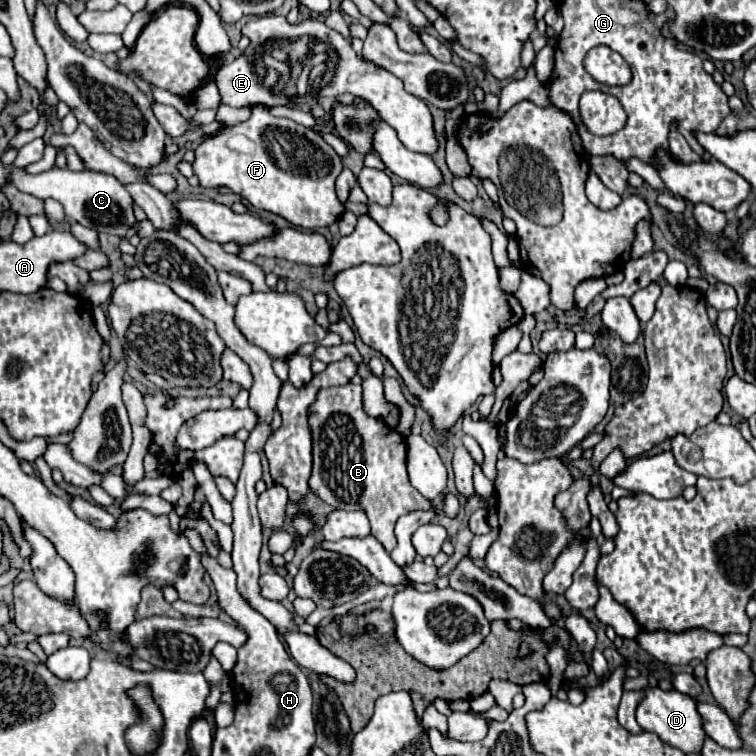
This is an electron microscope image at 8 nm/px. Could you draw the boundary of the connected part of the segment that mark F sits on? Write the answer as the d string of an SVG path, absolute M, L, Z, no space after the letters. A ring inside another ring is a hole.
M261 104L251 106L251 116L245 122L233 126L221 122L221 128L215 134L207 134L201 140L201 144L195 148L195 160L193 160L193 172L203 188L217 190L225 186L239 198L247 200L253 208L279 214L285 220L289 220L293 226L307 228L307 230L331 226L345 212L345 204L337 202L337 194L335 194L335 178L339 176L341 170L343 170L341 158L317 132L289 118L273 116Z

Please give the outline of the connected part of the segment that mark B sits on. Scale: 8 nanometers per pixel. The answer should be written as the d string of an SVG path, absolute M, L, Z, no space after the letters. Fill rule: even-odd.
M359 384L321 390L311 406L309 424L313 432L311 490L333 508L345 510L347 504L353 504L357 510L363 510L371 522L371 534L391 552L397 546L393 534L397 518L411 510L431 506L407 478L405 438L363 412Z

